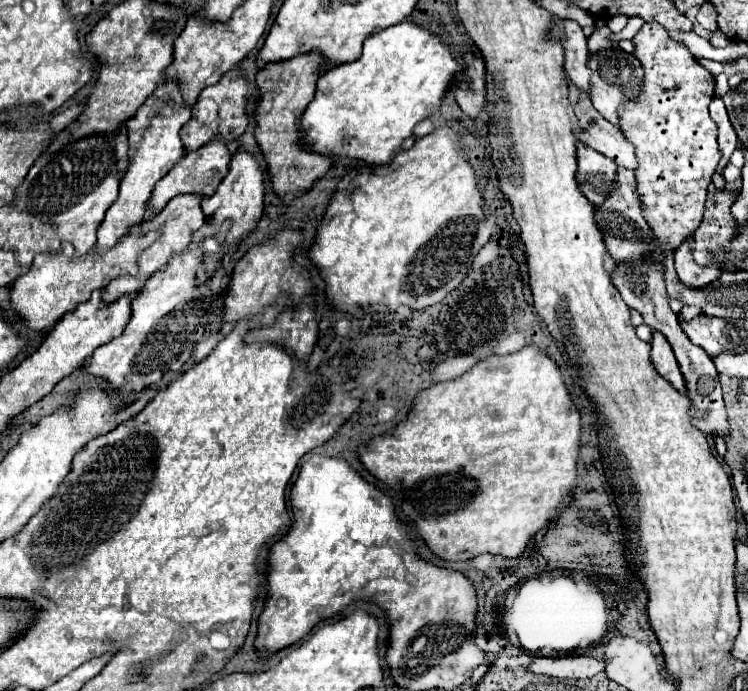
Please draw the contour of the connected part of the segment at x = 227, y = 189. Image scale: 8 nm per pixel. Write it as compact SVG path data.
M238 149L234 153L234 157L232 157L228 175L218 185L216 193L202 201L202 211L206 215L206 223L204 223L204 229L200 229L200 233L194 235L194 245L200 245L204 237L214 235L220 229L222 221L232 219L232 229L230 229L230 233L226 237L226 245L222 247L222 253L226 253L234 243L238 243L242 237L246 237L256 227L256 223L258 223L258 219L262 215L262 209L264 209L264 177L262 177L262 169L260 169L260 165L256 163L256 157L250 151Z

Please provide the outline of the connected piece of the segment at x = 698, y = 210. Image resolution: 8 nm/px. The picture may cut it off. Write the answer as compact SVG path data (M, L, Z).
M644 23L632 43L636 47L634 57L644 67L644 91L636 103L628 103L618 109L620 125L624 137L636 147L640 163L636 169L636 181L638 195L644 205L644 217L654 229L656 237L670 249L676 249L688 235L698 229L704 213L706 187L712 181L712 173L720 161L720 149L716 143L718 127L708 113L708 105L714 97L714 75L694 59L686 45L674 41L662 25Z

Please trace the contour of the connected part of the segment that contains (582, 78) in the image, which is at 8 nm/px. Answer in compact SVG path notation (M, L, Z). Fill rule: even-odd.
M566 19L564 21L564 49L566 49L566 73L568 79L582 91L588 93L592 91L592 71L588 69L588 49L586 49L586 37L582 33L582 27L572 21Z

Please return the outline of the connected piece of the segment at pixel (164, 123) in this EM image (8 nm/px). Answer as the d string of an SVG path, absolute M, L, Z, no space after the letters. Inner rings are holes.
M164 81L156 87L156 91L146 99L146 103L138 109L138 113L128 121L128 139L130 139L130 167L120 181L118 199L106 211L106 217L98 229L98 243L96 251L104 253L116 241L126 235L128 227L138 223L146 213L146 203L152 197L154 185L176 165L178 159L184 157L186 149L180 141L180 129L192 119L192 107L184 103L180 81ZM172 101L172 103L170 103Z

